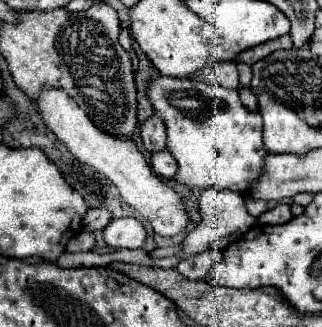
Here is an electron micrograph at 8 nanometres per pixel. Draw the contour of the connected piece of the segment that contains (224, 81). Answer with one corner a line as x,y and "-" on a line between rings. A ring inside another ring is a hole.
215,62
209,68
211,68
209,78
215,80
215,84
219,84
223,88
233,88
233,90
239,86
237,68
233,62

